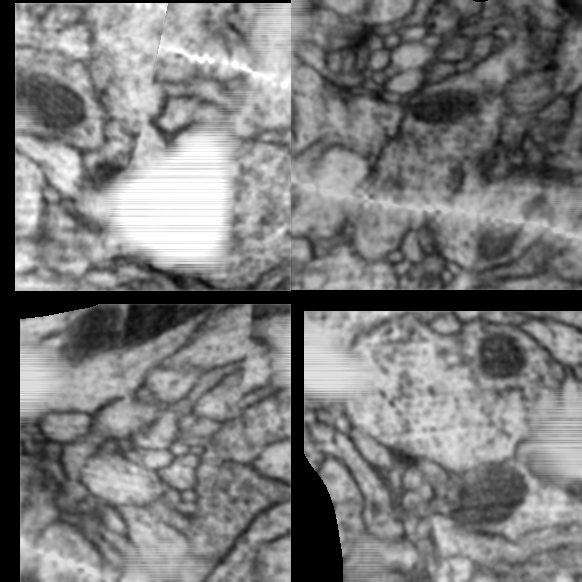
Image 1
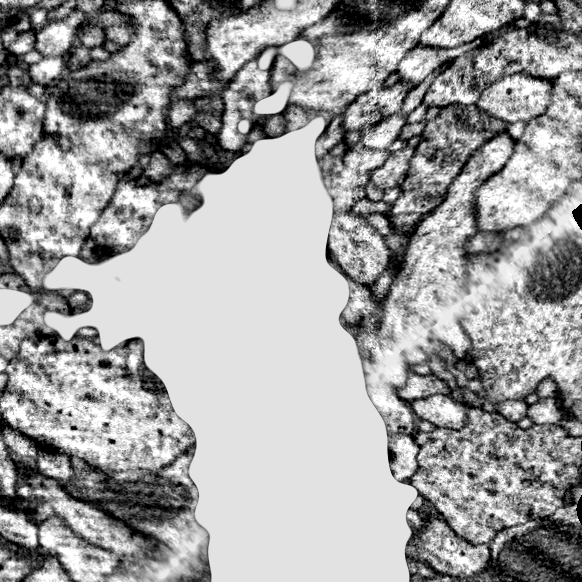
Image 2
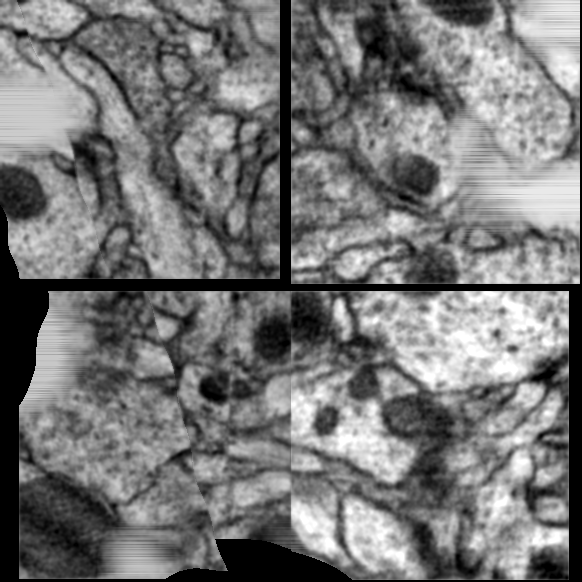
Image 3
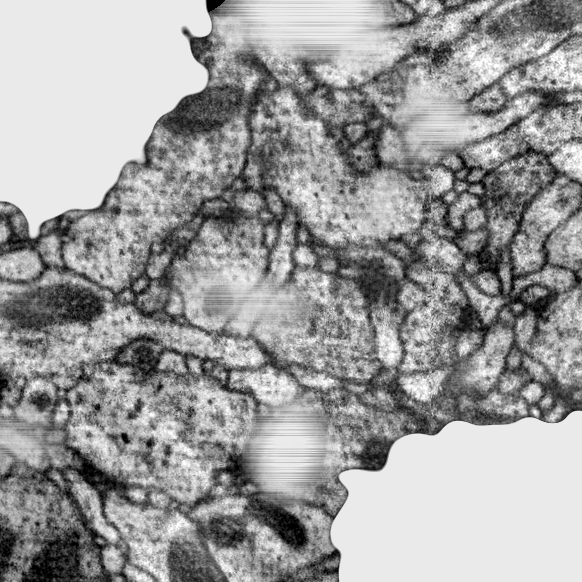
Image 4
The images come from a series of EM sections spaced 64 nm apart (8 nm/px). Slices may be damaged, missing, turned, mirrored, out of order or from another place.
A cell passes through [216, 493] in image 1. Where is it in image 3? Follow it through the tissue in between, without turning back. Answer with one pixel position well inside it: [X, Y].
[128, 49]

